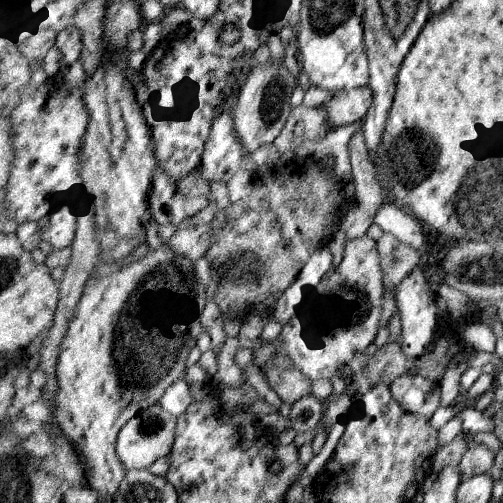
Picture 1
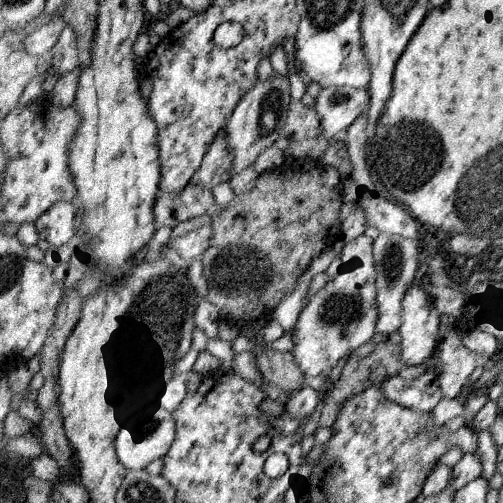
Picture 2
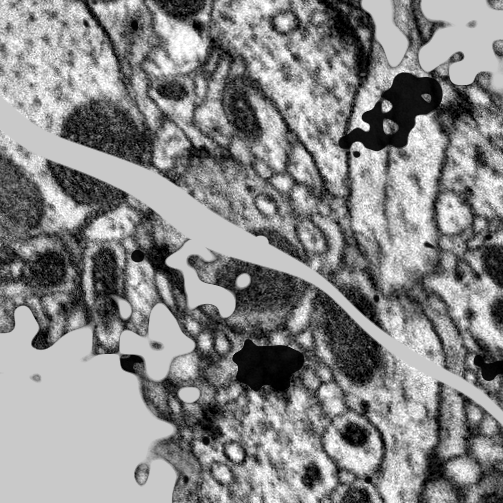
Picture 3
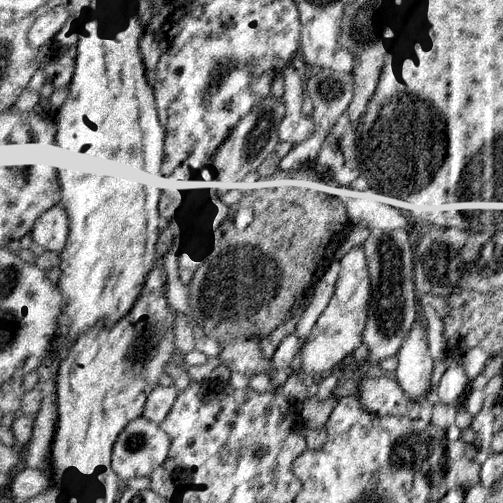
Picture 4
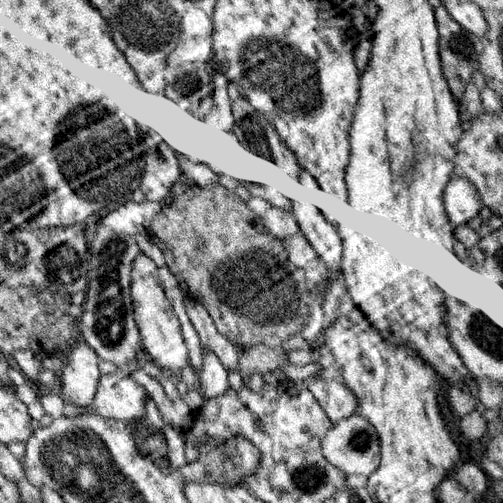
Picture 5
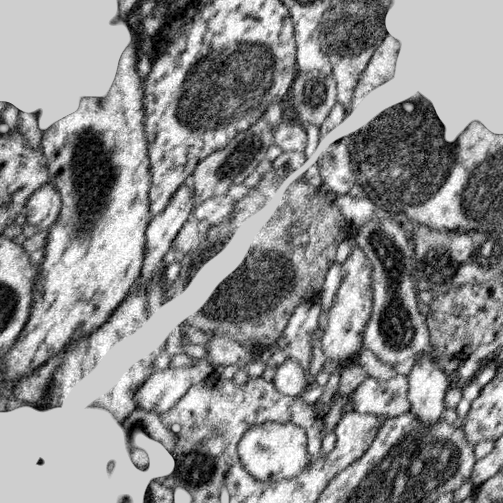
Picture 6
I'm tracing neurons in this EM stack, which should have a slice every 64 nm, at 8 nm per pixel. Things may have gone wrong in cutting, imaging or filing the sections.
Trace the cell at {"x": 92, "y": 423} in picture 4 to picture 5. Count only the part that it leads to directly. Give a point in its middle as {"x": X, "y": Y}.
{"x": 397, "y": 396}

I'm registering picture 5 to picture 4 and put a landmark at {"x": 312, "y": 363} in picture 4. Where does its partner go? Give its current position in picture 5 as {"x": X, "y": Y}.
{"x": 182, "y": 367}

